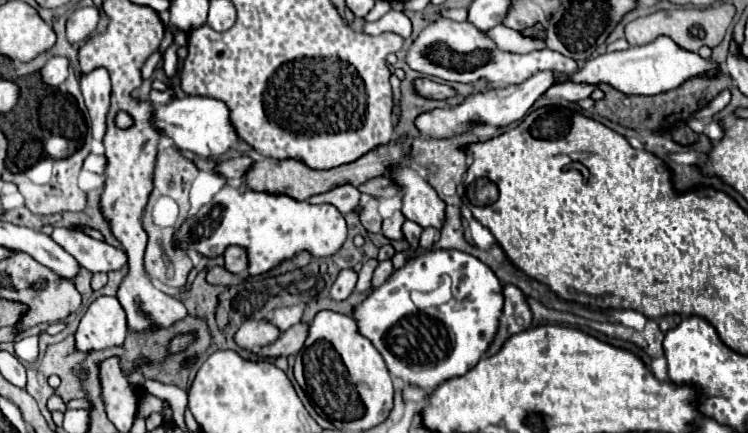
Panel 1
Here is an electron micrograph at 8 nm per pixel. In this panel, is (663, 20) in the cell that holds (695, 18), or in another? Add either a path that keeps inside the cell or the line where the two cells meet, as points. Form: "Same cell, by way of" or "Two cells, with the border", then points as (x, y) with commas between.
Same cell, by way of (679, 24)

